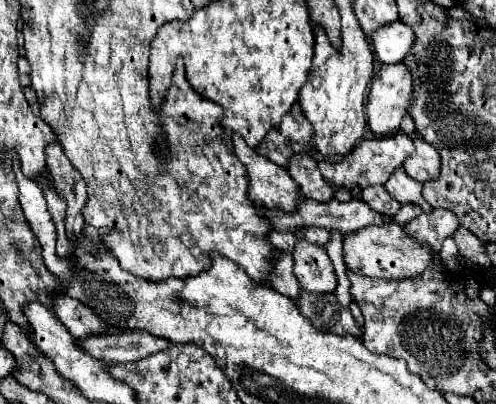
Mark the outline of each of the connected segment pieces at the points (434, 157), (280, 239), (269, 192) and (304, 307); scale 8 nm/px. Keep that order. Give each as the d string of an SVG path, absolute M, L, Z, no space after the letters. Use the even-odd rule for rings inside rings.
M420 138L414 140L414 146L416 150L404 162L404 170L418 182L436 180L440 174L440 154L436 152L436 148L432 148L432 144Z
M272 230L268 236L268 242L274 246L274 248L286 248L288 252L294 250L294 242L296 242L296 234L290 234L290 232L276 232Z
M234 134L234 146L236 156L244 164L250 178L250 202L256 206L284 208L286 212L292 212L296 208L296 202L300 200L298 184L292 180L292 176L288 176L282 166L256 154L254 148L250 148L240 134Z
M300 288L300 300L294 300L300 314L312 322L314 328L334 334L352 334L362 336L362 330L356 326L350 310L342 308L336 300L336 294L312 294Z

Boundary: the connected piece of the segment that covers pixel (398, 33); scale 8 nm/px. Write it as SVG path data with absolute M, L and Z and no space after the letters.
M396 22L376 30L372 34L372 42L376 56L384 64L394 64L394 62L402 62L404 56L408 56L408 48L412 48L414 36L412 36L412 28L408 28L402 22Z

